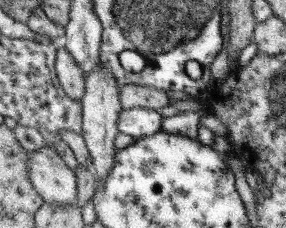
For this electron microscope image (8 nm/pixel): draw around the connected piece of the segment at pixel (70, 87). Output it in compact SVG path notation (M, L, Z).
M59 47L57 62L57 74L60 77L60 82L64 89L73 99L83 100L86 93L86 78L83 75L81 65L77 63L77 59L73 57L73 53L69 52L67 47Z

